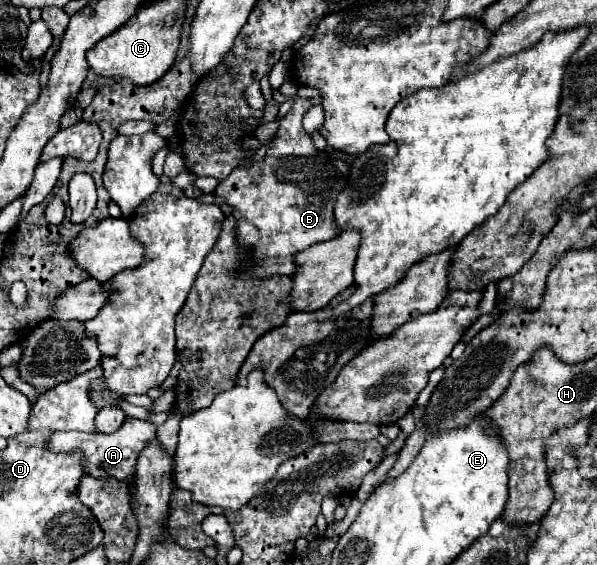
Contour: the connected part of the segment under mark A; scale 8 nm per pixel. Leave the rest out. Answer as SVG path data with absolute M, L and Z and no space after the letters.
M128 418L124 422L124 426L120 426L120 430L116 430L112 434L100 434L100 432L96 432L96 434L88 434L88 432L52 434L48 448L52 448L54 452L68 452L68 450L78 448L84 452L84 458L86 458L86 474L90 474L94 478L118 478L118 480L130 480L132 482L136 458L148 446L148 442L154 436L156 436L156 430L154 430L152 422Z

